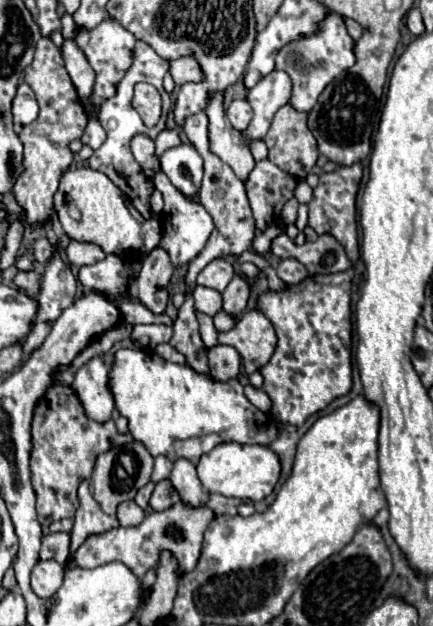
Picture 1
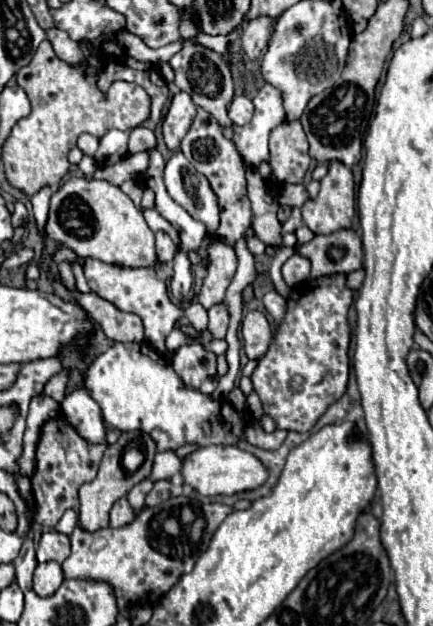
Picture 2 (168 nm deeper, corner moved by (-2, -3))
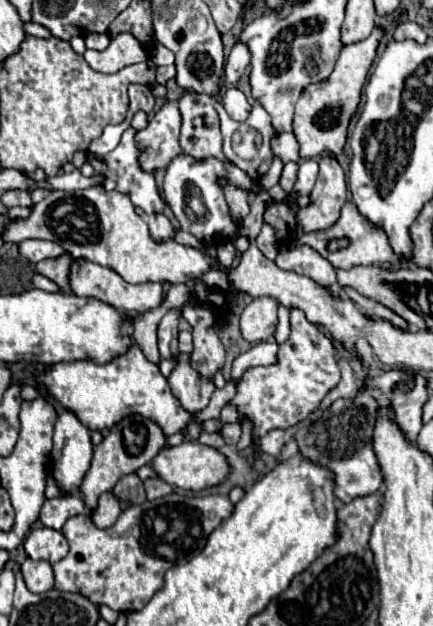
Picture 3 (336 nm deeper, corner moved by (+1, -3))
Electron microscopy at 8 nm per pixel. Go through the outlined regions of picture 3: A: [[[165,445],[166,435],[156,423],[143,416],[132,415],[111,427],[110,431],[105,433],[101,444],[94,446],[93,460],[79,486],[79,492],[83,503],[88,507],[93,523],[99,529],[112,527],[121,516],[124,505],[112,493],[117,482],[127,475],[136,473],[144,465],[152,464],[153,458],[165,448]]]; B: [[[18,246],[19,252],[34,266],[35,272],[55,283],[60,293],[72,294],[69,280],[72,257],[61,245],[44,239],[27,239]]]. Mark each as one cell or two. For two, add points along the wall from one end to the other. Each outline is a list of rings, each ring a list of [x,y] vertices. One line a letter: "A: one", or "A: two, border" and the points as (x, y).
A: two, border (111, 492), (105, 491), (98, 498), (96, 508), (89, 513)
B: two, border (66, 254), (56, 258), (45, 258), (34, 266)

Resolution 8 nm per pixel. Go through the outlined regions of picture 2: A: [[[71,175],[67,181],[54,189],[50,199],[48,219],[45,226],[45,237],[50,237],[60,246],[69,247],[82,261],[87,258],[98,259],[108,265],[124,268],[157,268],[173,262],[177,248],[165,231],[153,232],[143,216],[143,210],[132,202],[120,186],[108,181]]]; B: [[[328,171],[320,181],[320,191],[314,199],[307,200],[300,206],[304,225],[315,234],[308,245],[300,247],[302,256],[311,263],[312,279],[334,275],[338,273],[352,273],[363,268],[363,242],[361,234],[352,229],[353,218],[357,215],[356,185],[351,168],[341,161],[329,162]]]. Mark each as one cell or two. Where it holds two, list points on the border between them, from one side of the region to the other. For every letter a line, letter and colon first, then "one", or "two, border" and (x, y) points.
A: two, border (155, 232), (154, 250), (160, 265)
B: two, border (350, 228), (341, 228), (329, 234), (315, 235)

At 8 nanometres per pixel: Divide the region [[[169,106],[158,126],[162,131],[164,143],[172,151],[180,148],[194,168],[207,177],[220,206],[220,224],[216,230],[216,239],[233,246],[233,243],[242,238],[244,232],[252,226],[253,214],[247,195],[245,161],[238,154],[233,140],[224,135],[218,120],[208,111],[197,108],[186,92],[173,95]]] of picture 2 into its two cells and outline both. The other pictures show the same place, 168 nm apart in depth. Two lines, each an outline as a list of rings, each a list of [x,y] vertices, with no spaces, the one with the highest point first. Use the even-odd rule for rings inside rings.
[[[179,92],[171,97],[169,106],[158,128],[162,131],[166,147],[175,151],[193,123],[197,105],[186,92]]]
[[[197,108],[193,123],[179,146],[182,154],[194,165],[199,173],[206,176],[217,195],[220,206],[220,224],[216,230],[216,239],[223,243],[236,243],[244,232],[252,226],[251,201],[247,195],[247,179],[245,161],[240,157],[233,140],[224,135],[222,125],[218,120],[202,108]]]

